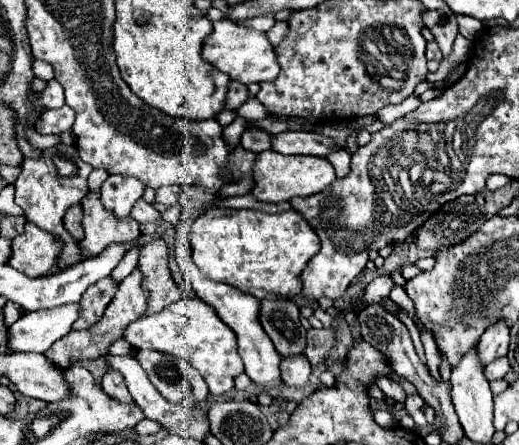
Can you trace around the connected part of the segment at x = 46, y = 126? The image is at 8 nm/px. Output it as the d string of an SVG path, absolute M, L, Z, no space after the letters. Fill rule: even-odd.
M64 105L60 109L44 111L38 121L36 131L42 135L54 135L54 133L62 133L62 131L72 129L72 123L74 123L74 111L68 105Z

